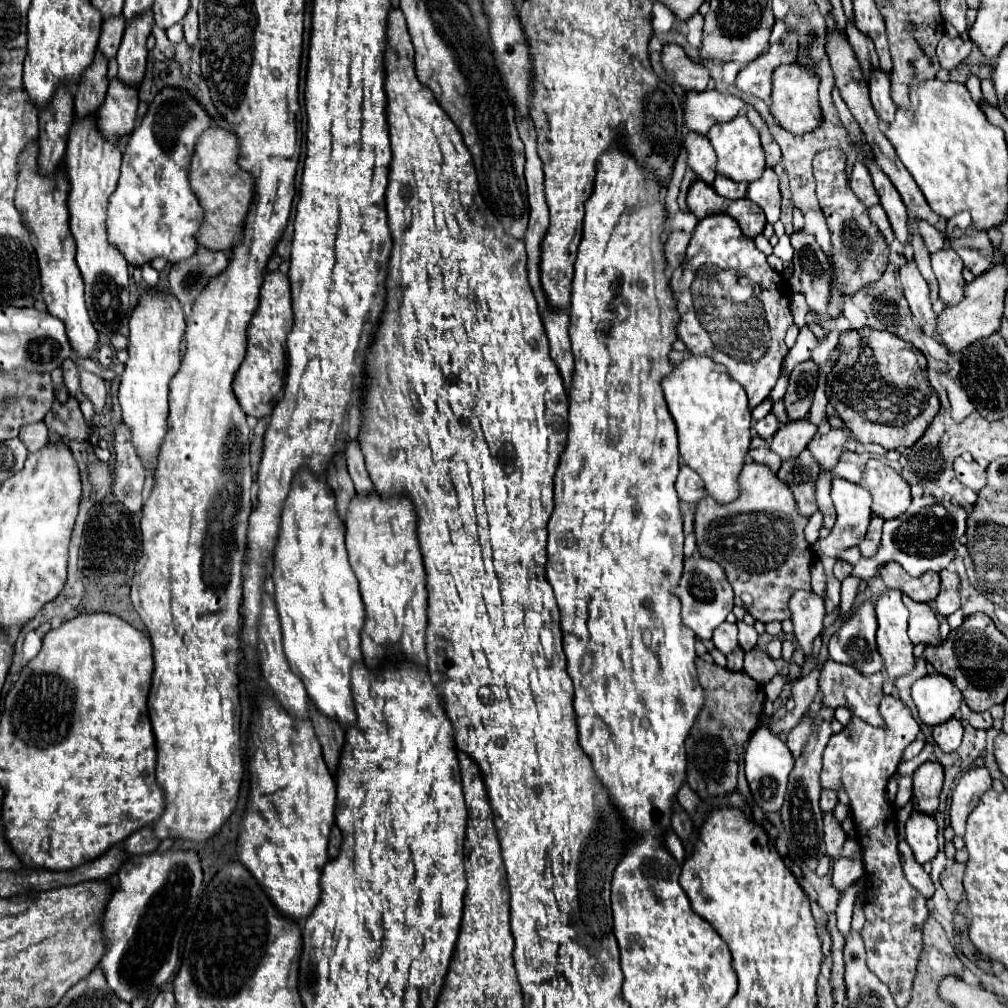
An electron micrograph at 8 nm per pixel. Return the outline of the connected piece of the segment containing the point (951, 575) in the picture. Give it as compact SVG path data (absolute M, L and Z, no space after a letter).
M940 571L940 593L936 597L936 611L942 615L942 617L948 617L952 615L956 609L960 609L960 595L958 595L958 585L960 585L960 579L954 571Z

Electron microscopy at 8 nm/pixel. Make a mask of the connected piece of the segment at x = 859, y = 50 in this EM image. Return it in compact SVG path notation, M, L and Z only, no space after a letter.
M854 21L846 23L846 37L848 37L848 41L850 41L850 45L852 45L852 49L854 49L858 61L862 65L862 69L864 69L866 79L868 79L868 73L870 73L872 65L878 65L876 55L874 55L874 43L872 43L872 39L868 35L860 33L860 29L856 29Z

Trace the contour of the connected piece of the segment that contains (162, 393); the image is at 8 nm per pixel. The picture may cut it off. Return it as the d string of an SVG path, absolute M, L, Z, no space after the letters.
M156 289L146 291L136 309L130 313L130 359L124 365L118 401L122 407L124 425L130 429L132 445L136 447L136 455L140 455L148 477L154 475L158 451L168 431L168 385L180 367L180 341L184 329L184 313L178 299Z

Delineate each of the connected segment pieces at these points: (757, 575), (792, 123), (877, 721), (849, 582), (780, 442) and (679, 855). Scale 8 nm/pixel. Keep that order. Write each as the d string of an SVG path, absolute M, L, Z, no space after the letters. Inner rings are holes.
M746 463L738 477L738 483L740 495L730 503L718 503L712 497L704 497L700 503L696 503L694 533L698 551L724 567L728 583L736 593L734 603L744 607L756 621L770 623L790 619L792 613L788 609L788 599L798 589L810 589L810 565L814 561L814 555L808 541L804 539L804 527L808 519L798 515L790 489L784 487L784 483L768 467Z
M798 63L776 67L776 73L772 73L770 113L776 119L776 123L790 133L804 135L816 129L822 121L822 115L820 115L820 105L818 105L818 79L814 71L804 69Z
M828 659L820 671L820 693L822 693L822 705L824 707L848 707L852 711L852 715L860 717L862 721L874 725L874 727L880 727L882 725L882 717L878 713L878 705L880 705L880 699L884 697L882 695L882 675L870 675L870 677L864 677L862 673L858 673L854 667L850 665L840 665L832 659Z
M846 577L846 579L842 581L842 603L840 603L840 615L844 615L844 617L852 615L858 585L860 585L860 581L854 579L854 577Z
M790 421L770 439L770 449L778 453L782 461L794 459L796 455L800 455L800 451L806 449L814 435L816 425L812 425L810 421Z
M668 831L668 835L666 835L666 839L664 839L664 843L666 843L666 847L668 847L668 851L676 857L676 859L680 859L680 863L684 863L684 847L682 847L682 843L680 843L680 839L676 837L676 833L672 833L672 831Z

